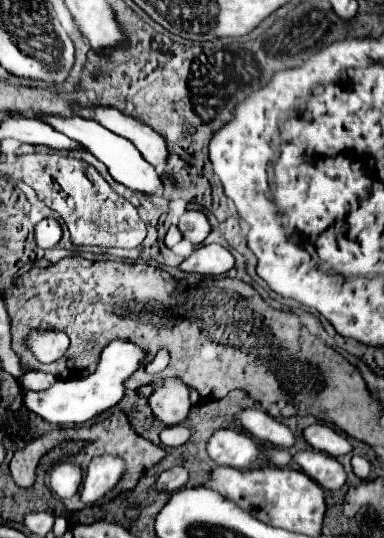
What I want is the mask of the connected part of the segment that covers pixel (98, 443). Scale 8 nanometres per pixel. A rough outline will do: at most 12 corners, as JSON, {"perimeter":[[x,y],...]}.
{"perimeter":[[123,412],[73,428],[89,440],[81,460],[119,454],[127,470],[117,492],[133,490],[141,474],[165,458],[131,428]]}

